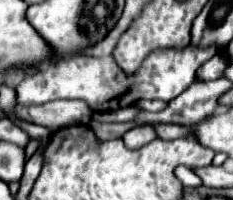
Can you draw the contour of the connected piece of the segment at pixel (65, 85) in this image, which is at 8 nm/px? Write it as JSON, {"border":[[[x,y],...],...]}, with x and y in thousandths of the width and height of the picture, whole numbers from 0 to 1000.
{"border":[[[824,225],[790,245],[721,245],[661,255],[609,315],[584,365],[532,365],[481,285],[378,285],[335,275],[240,325],[206,325],[197,345],[103,385],[69,435],[69,485],[86,525],[137,535],[180,525],[240,495],[352,495],[403,555],[489,555],[515,535],[549,535],[592,495],[695,495],[738,505],[755,475],[798,455],[815,415],[841,405],[850,335],[893,305],[927,245],[841,245]]]}

